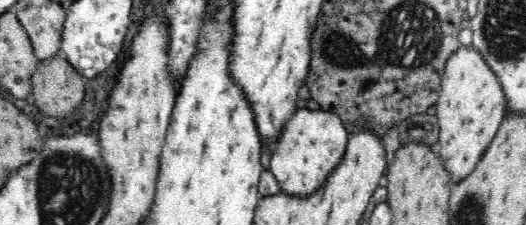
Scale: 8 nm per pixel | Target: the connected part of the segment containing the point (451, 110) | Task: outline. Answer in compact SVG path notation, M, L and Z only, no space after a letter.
M473 44L458 46L446 60L442 78L440 78L440 89L438 90L438 100L435 104L436 116L439 122L439 142L438 151L441 154L445 169L451 174L453 182L460 182L466 178L482 158L484 150L488 148L490 140L494 138L498 130L504 112L507 110L507 100L501 82L490 65Z

